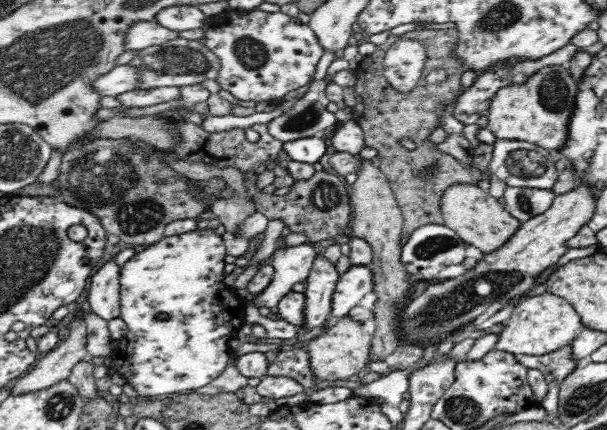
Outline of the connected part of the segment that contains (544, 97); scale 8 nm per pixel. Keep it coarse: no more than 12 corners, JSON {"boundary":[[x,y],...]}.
{"boundary":[[566,64],[500,88],[487,113],[496,138],[556,151],[577,84]]}

